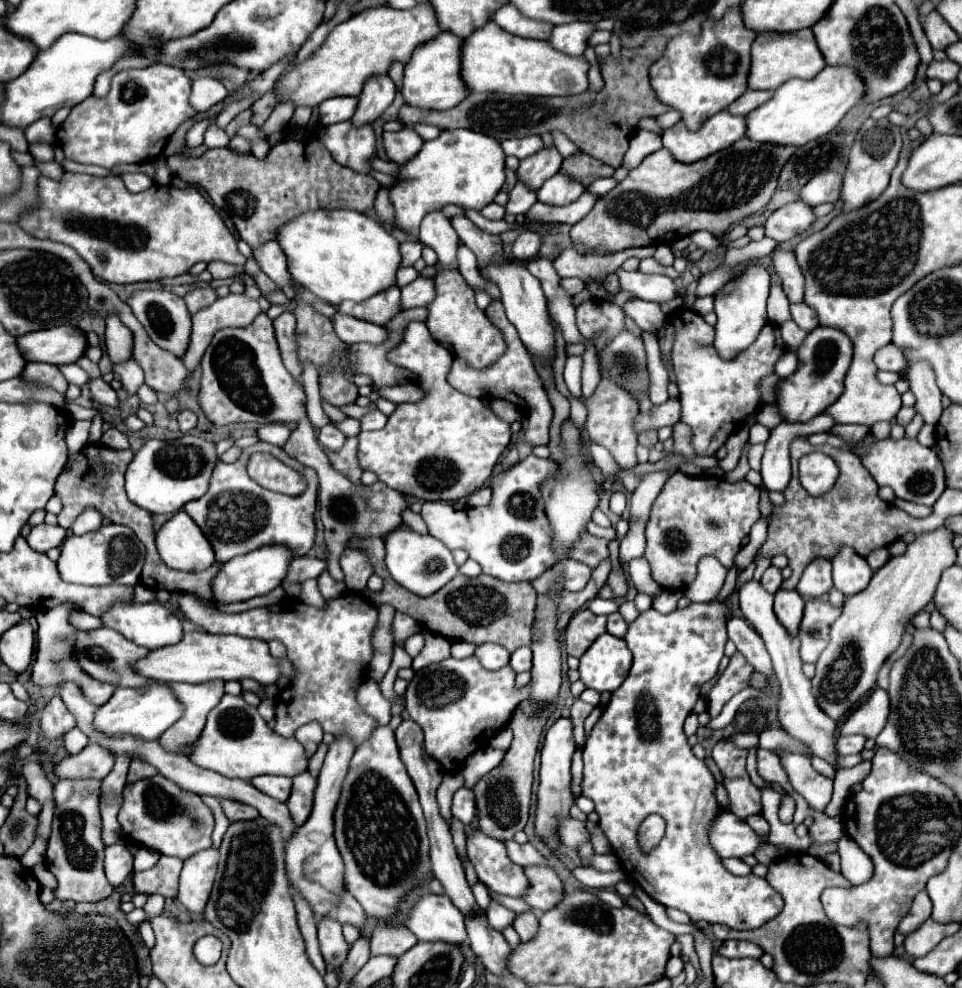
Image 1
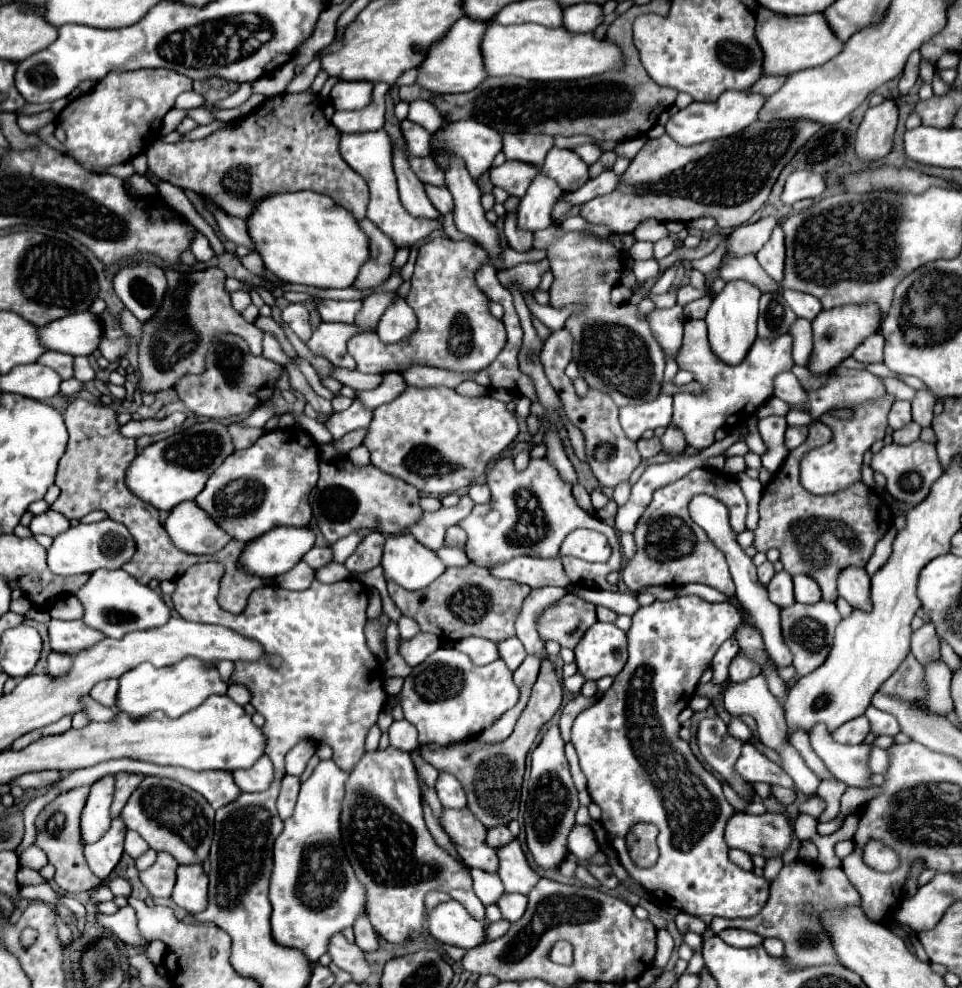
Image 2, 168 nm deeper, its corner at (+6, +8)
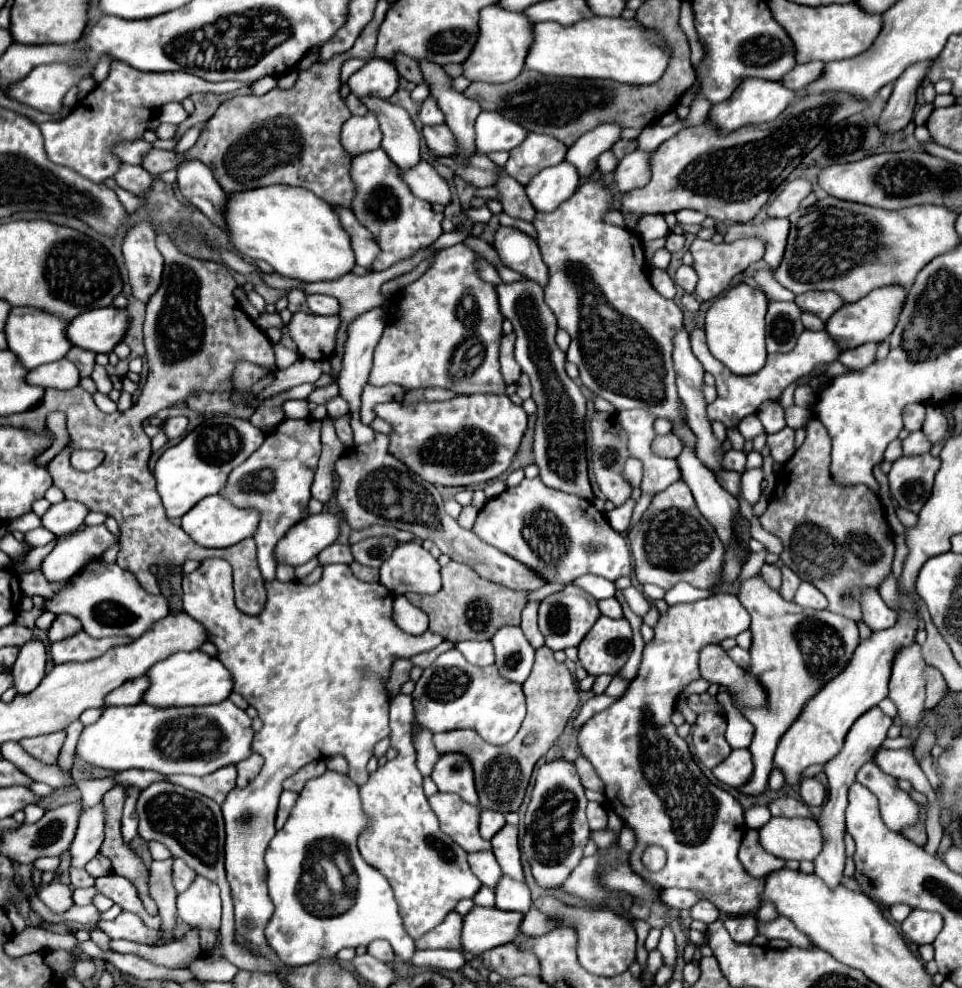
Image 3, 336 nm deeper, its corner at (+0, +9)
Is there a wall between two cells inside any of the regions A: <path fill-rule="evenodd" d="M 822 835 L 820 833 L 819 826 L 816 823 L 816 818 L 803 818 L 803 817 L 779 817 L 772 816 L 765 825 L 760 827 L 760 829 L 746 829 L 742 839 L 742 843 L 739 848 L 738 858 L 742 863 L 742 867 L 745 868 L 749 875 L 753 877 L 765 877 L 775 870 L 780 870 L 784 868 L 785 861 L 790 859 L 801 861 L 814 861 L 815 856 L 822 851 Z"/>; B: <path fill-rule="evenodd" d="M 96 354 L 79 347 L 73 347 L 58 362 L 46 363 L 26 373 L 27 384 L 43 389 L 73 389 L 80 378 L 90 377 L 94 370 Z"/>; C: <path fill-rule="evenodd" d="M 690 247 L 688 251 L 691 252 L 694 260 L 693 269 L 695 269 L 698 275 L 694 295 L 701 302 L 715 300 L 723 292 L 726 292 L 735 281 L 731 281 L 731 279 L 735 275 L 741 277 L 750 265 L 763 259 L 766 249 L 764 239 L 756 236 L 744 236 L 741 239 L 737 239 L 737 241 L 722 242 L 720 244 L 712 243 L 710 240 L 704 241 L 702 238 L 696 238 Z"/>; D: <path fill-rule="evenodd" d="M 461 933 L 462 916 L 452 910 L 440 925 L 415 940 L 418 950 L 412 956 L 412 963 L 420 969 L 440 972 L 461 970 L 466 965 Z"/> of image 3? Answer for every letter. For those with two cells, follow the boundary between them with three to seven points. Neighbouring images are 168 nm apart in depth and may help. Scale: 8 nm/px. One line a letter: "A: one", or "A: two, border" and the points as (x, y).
A: two, border (758, 830), (758, 843), (765, 850), (784, 861)
B: two, border (64, 359), (67, 358), (77, 368), (80, 377)
C: one
D: two, border (418, 950), (451, 948), (463, 951)

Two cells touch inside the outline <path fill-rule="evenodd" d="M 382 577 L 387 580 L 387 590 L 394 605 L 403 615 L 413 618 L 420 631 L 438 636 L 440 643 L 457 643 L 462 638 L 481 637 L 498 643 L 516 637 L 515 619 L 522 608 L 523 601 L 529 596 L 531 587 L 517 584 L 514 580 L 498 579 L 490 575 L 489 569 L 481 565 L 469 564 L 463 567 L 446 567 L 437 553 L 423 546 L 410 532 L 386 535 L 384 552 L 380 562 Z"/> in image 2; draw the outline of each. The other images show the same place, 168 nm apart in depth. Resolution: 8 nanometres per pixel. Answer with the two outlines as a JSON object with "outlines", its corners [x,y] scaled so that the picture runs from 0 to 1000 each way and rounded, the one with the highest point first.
{"outlines":[[[[426,538],[401,541],[395,574],[397,575],[397,584],[402,589],[415,591],[415,593],[425,598],[438,598],[444,595],[464,576],[458,566],[454,564],[454,560],[431,547]]],[[[488,568],[488,571],[481,574],[464,574],[456,585],[453,585],[447,593],[438,598],[421,597],[415,591],[407,589],[402,590],[402,597],[410,612],[417,617],[419,622],[429,626],[437,634],[438,640],[455,644],[458,652],[465,650],[472,652],[485,645],[505,646],[515,651],[536,645],[535,627],[553,595],[537,591],[534,587],[515,585],[509,582],[508,576]]]]}

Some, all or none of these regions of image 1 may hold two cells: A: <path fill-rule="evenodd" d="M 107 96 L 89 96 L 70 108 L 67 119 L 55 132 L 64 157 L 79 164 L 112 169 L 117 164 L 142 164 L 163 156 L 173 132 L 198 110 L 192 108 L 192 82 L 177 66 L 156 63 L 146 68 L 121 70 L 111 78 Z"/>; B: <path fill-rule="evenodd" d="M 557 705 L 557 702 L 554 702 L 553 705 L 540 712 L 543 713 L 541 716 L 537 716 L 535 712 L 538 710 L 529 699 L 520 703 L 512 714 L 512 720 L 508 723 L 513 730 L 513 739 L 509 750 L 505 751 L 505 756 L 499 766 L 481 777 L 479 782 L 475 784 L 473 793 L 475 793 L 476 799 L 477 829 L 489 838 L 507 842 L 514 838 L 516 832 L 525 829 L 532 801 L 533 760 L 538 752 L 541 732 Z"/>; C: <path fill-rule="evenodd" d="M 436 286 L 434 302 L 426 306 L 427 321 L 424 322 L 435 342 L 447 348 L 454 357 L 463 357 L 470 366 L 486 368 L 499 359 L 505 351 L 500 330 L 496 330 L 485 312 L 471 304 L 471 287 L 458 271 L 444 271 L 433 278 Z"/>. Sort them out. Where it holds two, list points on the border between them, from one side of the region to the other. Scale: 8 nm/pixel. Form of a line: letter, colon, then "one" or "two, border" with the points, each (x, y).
A: one
B: one
C: one

